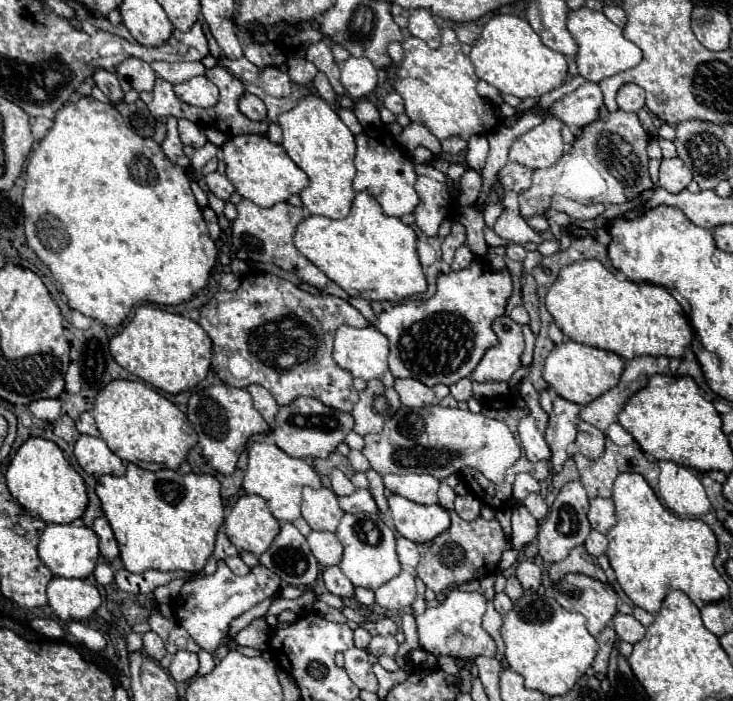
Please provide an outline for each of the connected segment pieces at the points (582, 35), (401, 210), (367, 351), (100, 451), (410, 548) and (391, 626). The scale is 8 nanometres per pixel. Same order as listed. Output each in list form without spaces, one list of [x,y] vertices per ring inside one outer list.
[[[588,7],[568,11],[568,31],[578,45],[578,55],[576,55],[578,73],[588,81],[599,83],[600,79],[604,79],[604,77],[610,77],[620,71],[636,67],[636,63],[640,63],[640,59],[642,59],[642,51],[634,43],[624,39],[622,29],[616,27],[600,11],[592,11]]]
[[[358,133],[356,135],[356,177],[354,177],[354,191],[366,191],[370,193],[382,207],[386,215],[402,217],[406,213],[412,213],[418,205],[418,195],[414,191],[416,173],[412,167],[412,161],[400,153],[398,149],[388,147],[380,137],[370,133]]]
[[[340,325],[334,337],[334,361],[352,377],[360,377],[364,381],[382,379],[388,371],[388,339],[374,325],[362,329]]]
[[[80,435],[80,439],[74,445],[74,455],[80,463],[80,467],[90,475],[124,475],[126,465],[124,461],[114,455],[108,445],[100,437]]]
[[[400,537],[396,539],[396,551],[398,551],[398,557],[400,557],[400,563],[404,567],[416,567],[418,565],[418,545],[406,537]]]
[[[384,617],[384,619],[378,619],[376,623],[374,623],[374,627],[376,627],[376,631],[380,633],[380,635],[394,635],[396,633],[396,623],[392,621],[392,619],[388,619],[388,617]]]

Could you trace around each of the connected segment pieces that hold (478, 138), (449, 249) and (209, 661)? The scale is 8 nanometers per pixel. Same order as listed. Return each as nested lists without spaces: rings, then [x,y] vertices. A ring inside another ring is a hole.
[[[474,135],[470,141],[468,141],[468,153],[466,153],[466,161],[472,169],[480,171],[484,167],[484,161],[486,161],[486,155],[488,155],[488,141],[484,135]]]
[[[452,223],[452,231],[450,231],[450,235],[444,239],[444,243],[442,243],[442,259],[444,259],[446,263],[450,263],[452,257],[454,257],[454,251],[456,251],[458,247],[462,247],[464,243],[466,243],[466,229],[464,229],[464,225]]]
[[[200,651],[198,653],[198,657],[200,657],[200,669],[198,669],[198,675],[202,677],[202,675],[208,675],[210,671],[212,671],[212,667],[214,667],[214,659],[212,659],[212,655],[208,653],[208,651]]]

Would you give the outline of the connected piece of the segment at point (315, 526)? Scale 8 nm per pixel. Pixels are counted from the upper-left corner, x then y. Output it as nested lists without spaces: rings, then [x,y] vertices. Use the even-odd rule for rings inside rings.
[[[304,489],[302,517],[312,527],[312,531],[336,531],[342,515],[344,513],[338,507],[338,497],[332,489]]]

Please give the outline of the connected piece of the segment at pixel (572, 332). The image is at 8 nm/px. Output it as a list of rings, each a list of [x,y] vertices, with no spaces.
[[[598,259],[562,267],[558,279],[546,293],[546,309],[560,331],[572,341],[612,351],[622,359],[640,355],[682,357],[694,337],[682,307],[664,287],[628,279],[618,281]]]

